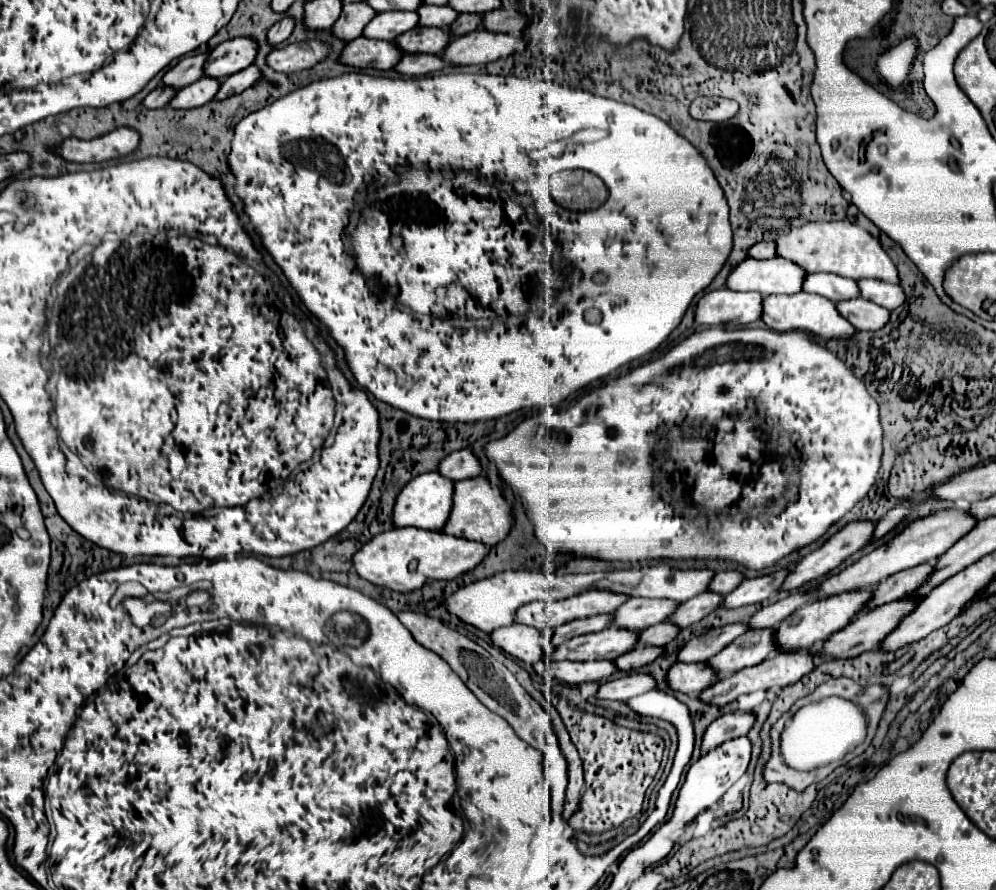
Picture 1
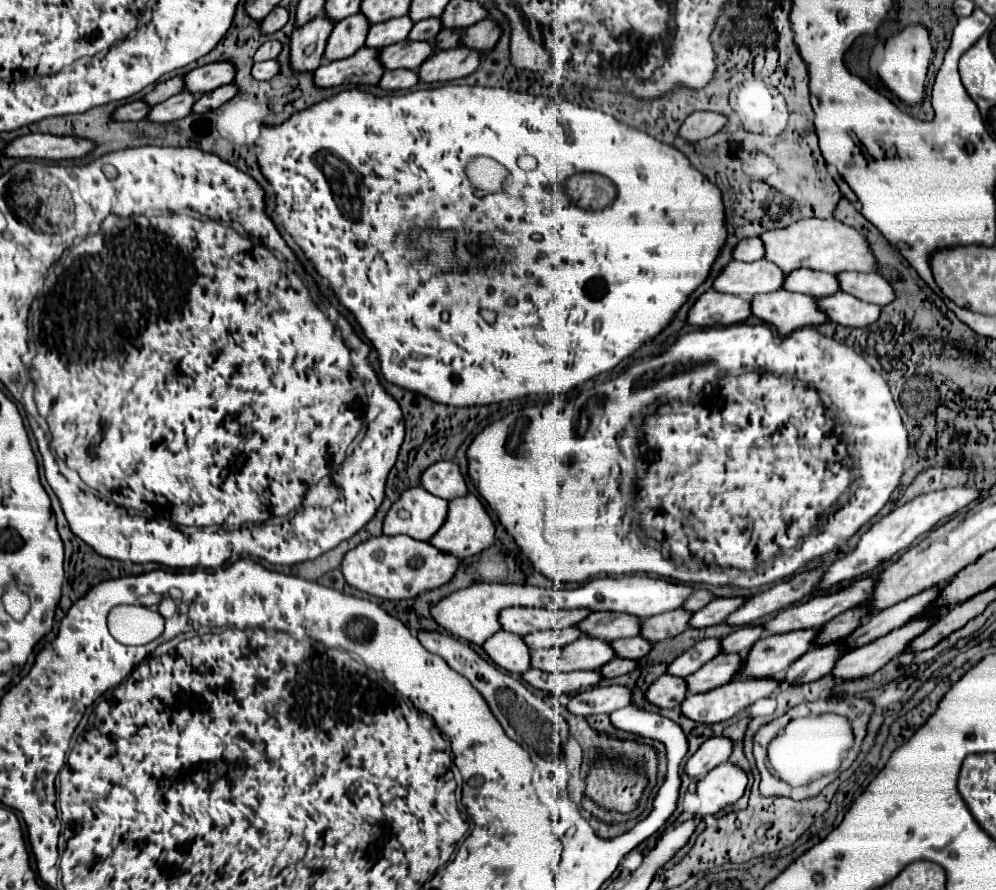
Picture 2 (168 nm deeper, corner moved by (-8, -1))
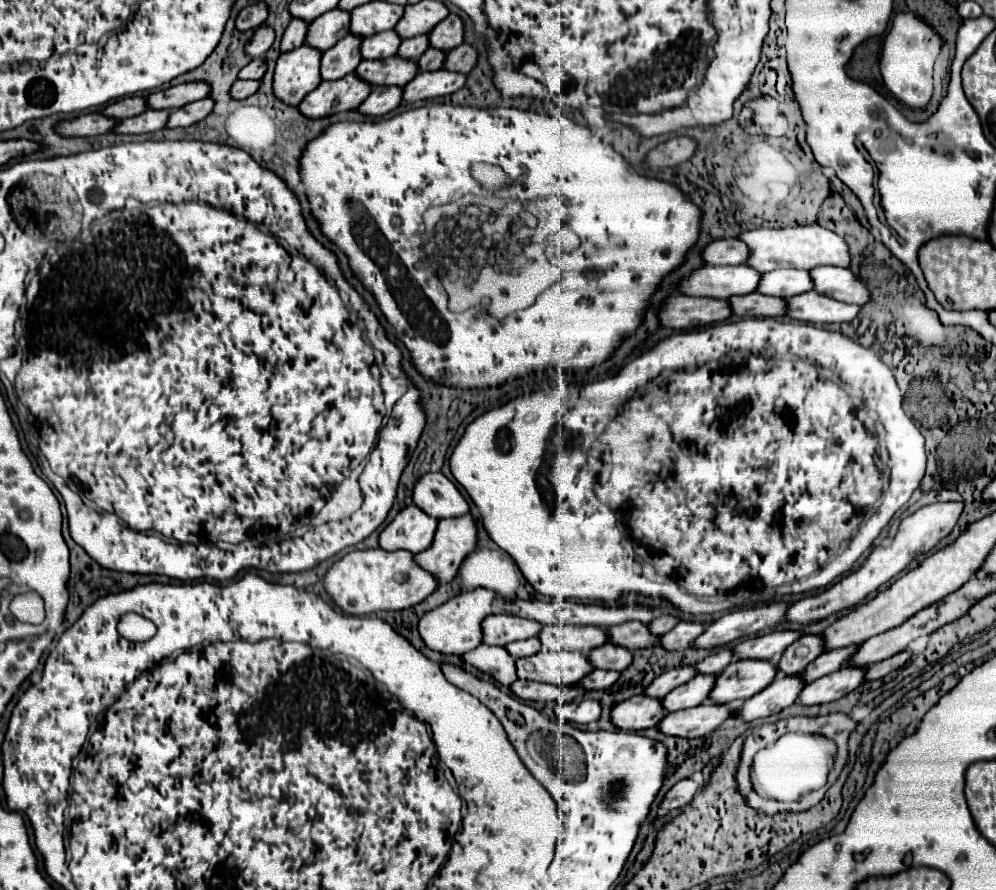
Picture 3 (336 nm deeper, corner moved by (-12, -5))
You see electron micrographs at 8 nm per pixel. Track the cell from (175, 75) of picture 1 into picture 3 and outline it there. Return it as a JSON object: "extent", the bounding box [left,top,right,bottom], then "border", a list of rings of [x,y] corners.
{"extent":[102,96,146,120],"border":[[[128,96],[128,98],[122,98],[114,104],[108,104],[102,114],[108,116],[108,118],[114,118],[114,120],[122,120],[122,118],[130,118],[130,116],[138,116],[146,110],[146,102],[142,96]]]}

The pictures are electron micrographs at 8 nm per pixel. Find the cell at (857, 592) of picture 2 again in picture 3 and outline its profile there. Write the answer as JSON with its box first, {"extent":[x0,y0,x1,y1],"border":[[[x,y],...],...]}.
{"extent":[734,630,800,660],"border":[[[792,630],[782,632],[770,632],[756,638],[746,638],[738,644],[734,644],[734,656],[736,660],[778,660],[782,652],[798,640],[800,634]]]}

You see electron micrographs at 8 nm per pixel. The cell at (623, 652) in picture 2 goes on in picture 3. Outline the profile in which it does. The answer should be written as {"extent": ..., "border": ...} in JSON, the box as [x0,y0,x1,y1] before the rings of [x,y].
{"extent":[588,642,632,672],"border":[[[607,642],[604,646],[592,650],[590,656],[588,656],[588,660],[590,660],[590,664],[594,664],[594,668],[622,672],[632,662],[632,652],[628,652],[626,648],[614,646],[614,644]]]}

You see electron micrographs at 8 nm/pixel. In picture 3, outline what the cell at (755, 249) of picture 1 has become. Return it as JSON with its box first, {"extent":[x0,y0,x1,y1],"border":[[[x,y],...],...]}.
{"extent":[702,238,748,266],"border":[[[736,238],[714,240],[704,248],[702,258],[706,264],[714,264],[714,266],[738,266],[746,262],[748,246]]]}

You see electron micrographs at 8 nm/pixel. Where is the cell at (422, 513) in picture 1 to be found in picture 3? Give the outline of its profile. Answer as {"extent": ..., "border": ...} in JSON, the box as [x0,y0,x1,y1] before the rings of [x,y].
{"extent":[380,506,438,554],"border":[[[406,506],[398,512],[398,516],[382,530],[380,534],[380,548],[394,552],[394,550],[408,550],[418,554],[432,544],[438,520],[426,516],[420,508]]]}

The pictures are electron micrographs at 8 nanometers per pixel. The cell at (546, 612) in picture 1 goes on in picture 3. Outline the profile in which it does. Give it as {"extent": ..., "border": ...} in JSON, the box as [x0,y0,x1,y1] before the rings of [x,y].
{"extent":[482,614,542,646],"border":[[[494,614],[484,618],[484,640],[482,644],[488,646],[504,646],[508,642],[526,640],[540,632],[542,624],[528,618],[508,616],[508,614]]]}

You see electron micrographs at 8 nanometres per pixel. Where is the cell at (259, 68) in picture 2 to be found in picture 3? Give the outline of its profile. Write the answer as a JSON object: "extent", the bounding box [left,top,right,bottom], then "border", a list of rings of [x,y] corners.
{"extent":[230,80,260,100],"border":[[[236,80],[230,88],[230,96],[234,100],[244,100],[244,98],[252,96],[258,90],[258,86],[260,86],[260,82],[256,82],[256,80]]]}

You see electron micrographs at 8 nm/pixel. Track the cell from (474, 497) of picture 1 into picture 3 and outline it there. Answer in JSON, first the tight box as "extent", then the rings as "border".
{"extent":[414,514,476,586],"border":[[[470,514],[450,520],[440,520],[434,542],[428,550],[414,556],[416,564],[430,572],[438,586],[448,584],[462,560],[476,548],[476,524]]]}

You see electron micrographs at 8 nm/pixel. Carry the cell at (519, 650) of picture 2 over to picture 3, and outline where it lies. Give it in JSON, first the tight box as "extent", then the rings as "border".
{"extent":[460,646,516,688],"border":[[[476,646],[472,652],[466,652],[460,656],[464,664],[492,676],[494,682],[508,688],[516,680],[516,668],[514,658],[502,648],[502,646]]]}

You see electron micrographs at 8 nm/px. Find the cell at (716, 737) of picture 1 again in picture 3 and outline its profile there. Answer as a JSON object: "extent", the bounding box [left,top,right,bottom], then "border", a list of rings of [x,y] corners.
{"extent":[658,780,698,818],"border":[[[682,780],[682,782],[678,782],[670,792],[666,792],[664,800],[660,802],[662,814],[658,818],[662,818],[664,814],[680,810],[682,806],[686,806],[692,800],[692,796],[694,796],[696,790],[698,790],[698,784],[694,780]]]}

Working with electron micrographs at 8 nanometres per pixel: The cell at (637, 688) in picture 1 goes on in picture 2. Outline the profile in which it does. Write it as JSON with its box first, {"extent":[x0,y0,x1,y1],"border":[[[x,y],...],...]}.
{"extent":[568,686,632,716],"border":[[[594,686],[570,698],[568,710],[576,716],[612,714],[632,702],[632,690],[624,686]]]}

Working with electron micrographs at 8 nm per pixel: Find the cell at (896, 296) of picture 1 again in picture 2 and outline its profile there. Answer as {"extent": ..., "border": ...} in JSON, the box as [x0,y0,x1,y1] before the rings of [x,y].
{"extent":[838,272,896,306],"border":[[[840,272],[838,282],[844,292],[858,296],[864,302],[878,304],[878,306],[886,306],[896,298],[888,280],[884,280],[884,276],[880,276],[876,272],[872,272],[872,274]]]}

